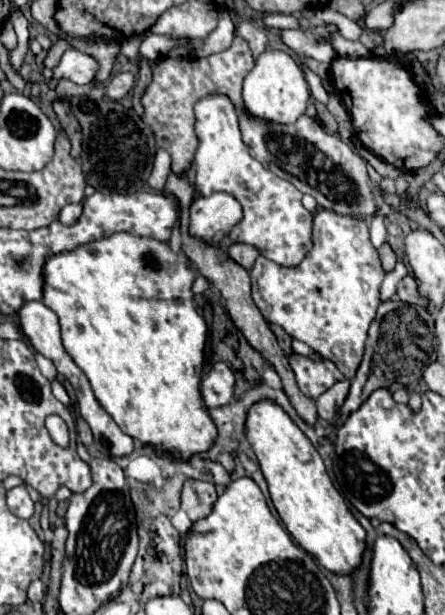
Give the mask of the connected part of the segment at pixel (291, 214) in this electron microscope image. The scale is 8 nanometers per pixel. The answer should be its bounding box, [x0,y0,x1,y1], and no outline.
[195,94,313,267]

